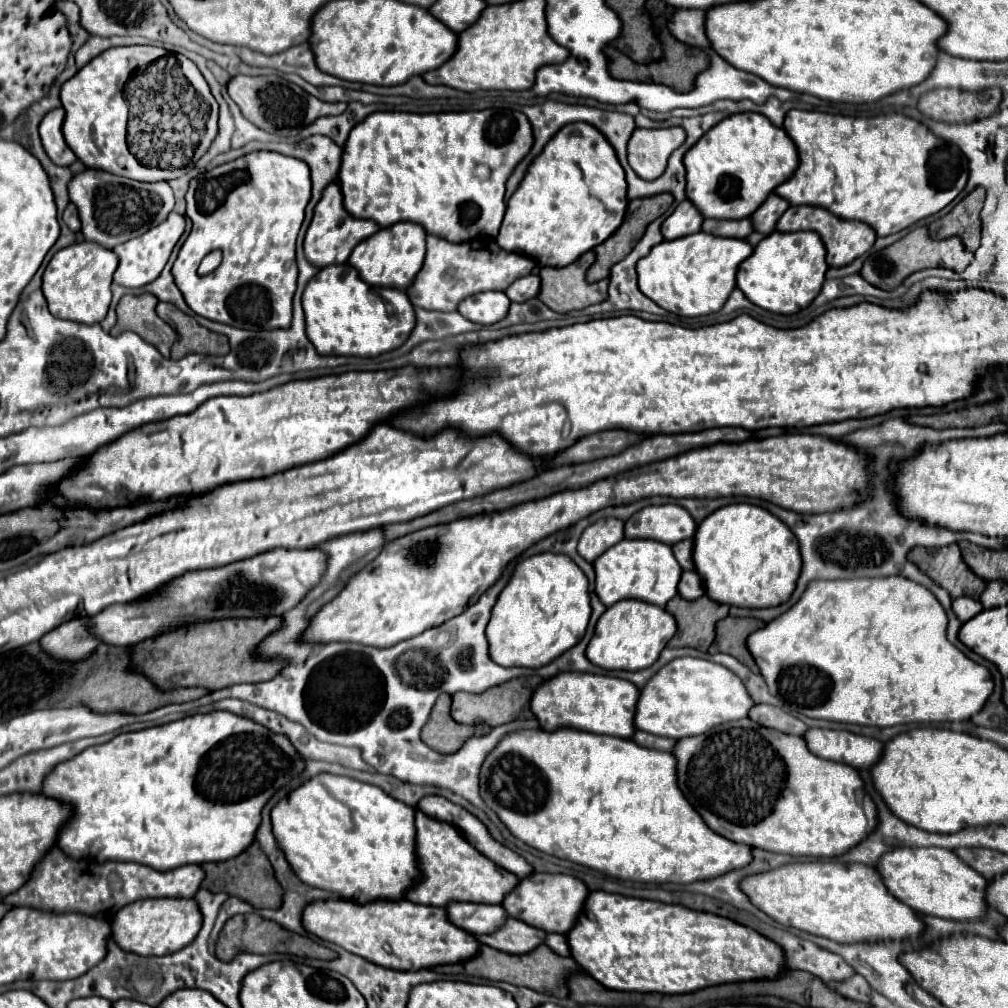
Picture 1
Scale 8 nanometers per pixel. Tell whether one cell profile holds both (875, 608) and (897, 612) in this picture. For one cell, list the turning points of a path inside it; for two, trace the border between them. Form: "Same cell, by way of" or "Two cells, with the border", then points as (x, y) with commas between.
Same cell, by way of (886, 608)

